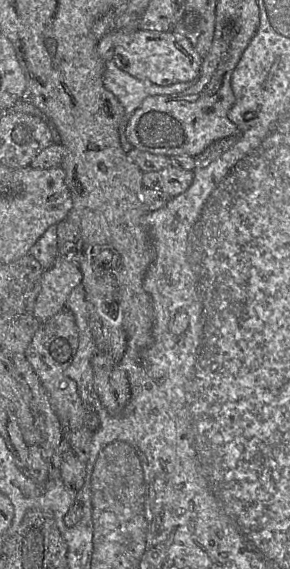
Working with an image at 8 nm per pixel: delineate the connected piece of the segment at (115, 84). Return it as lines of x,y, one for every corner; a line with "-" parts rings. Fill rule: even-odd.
113,60
105,62
103,85
116,96
125,110
124,117
119,125
119,139
122,149
126,154
133,149
133,146
127,140
125,130
130,118
140,107
143,100
155,95
175,95
184,93
192,84
193,82
183,82
168,86
159,86
131,76
119,69

